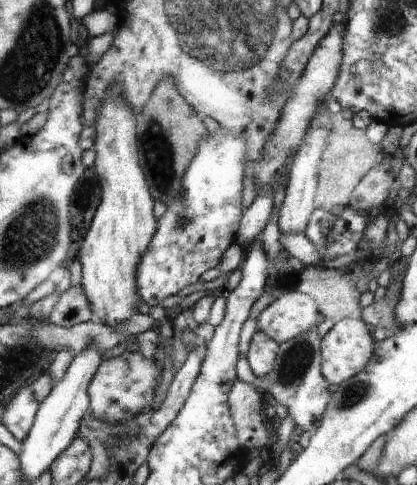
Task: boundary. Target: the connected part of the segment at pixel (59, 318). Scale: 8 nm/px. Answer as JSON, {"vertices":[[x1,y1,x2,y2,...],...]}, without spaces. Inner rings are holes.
{"vertices":[[80,284,60,294,50,316,50,322,58,327,72,327,93,319,95,319,94,313]]}

